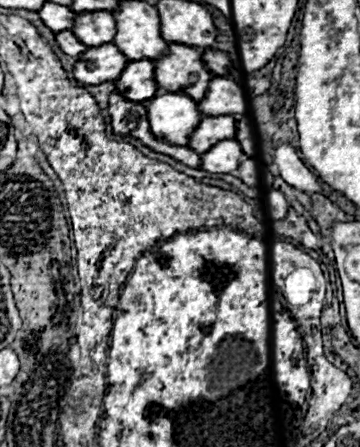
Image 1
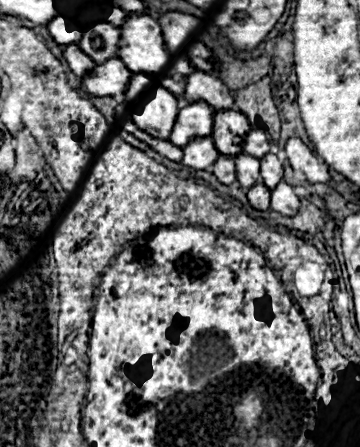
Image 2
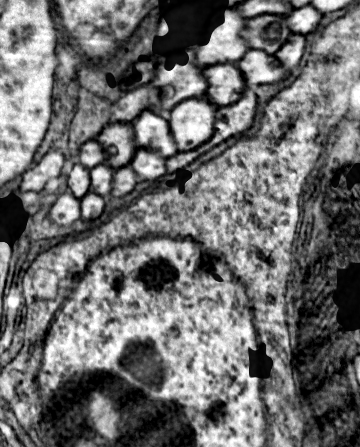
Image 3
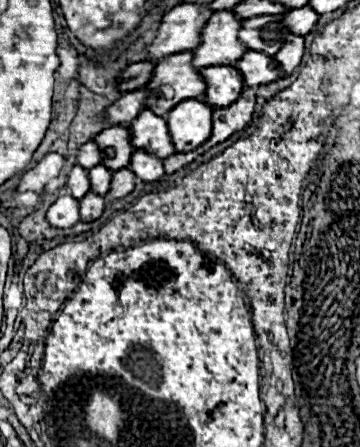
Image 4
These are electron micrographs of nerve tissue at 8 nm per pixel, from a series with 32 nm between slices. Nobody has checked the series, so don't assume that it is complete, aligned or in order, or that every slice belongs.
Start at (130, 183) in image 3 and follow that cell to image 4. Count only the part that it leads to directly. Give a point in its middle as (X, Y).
(122, 181)

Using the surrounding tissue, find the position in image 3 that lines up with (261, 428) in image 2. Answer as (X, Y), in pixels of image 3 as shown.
(91, 434)

